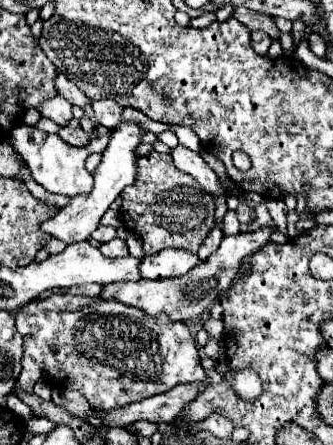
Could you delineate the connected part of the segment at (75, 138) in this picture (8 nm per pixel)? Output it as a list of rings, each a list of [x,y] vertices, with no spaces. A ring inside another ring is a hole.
[[[72,118],[70,123],[62,127],[62,131],[58,133],[66,143],[74,145],[74,147],[86,147],[90,141],[88,137],[84,135],[82,127],[80,127],[80,121],[76,118]]]

